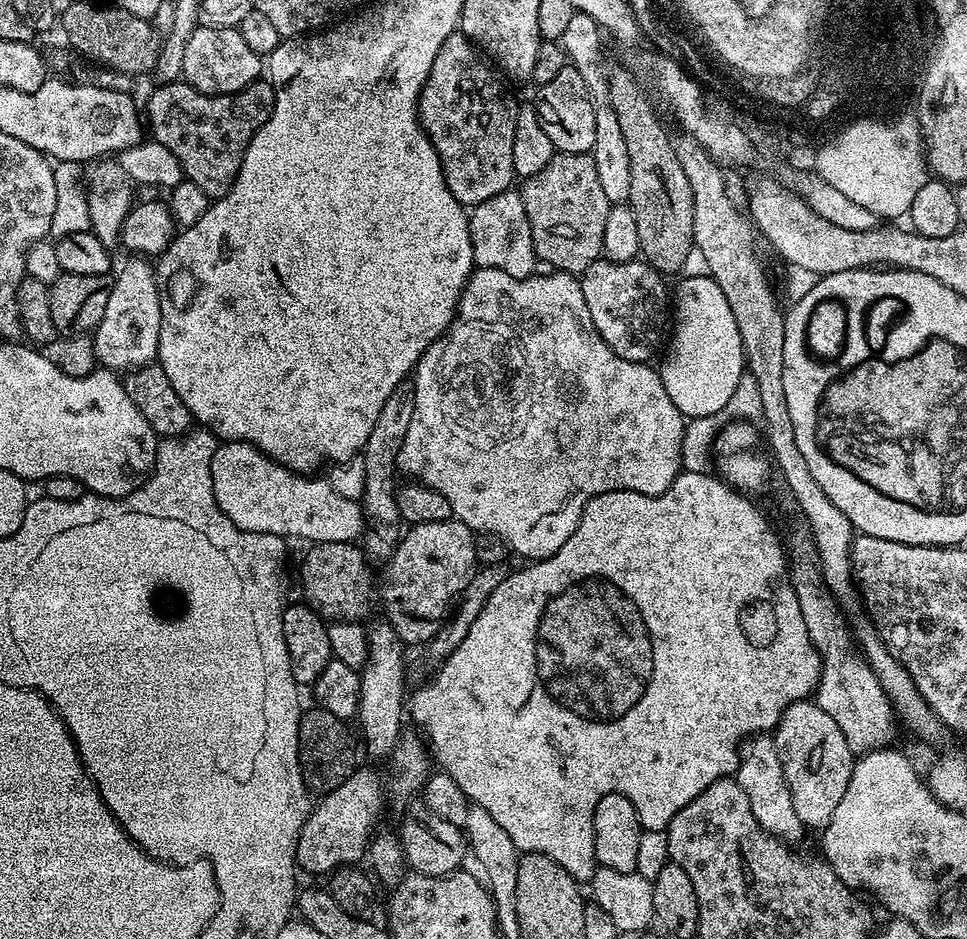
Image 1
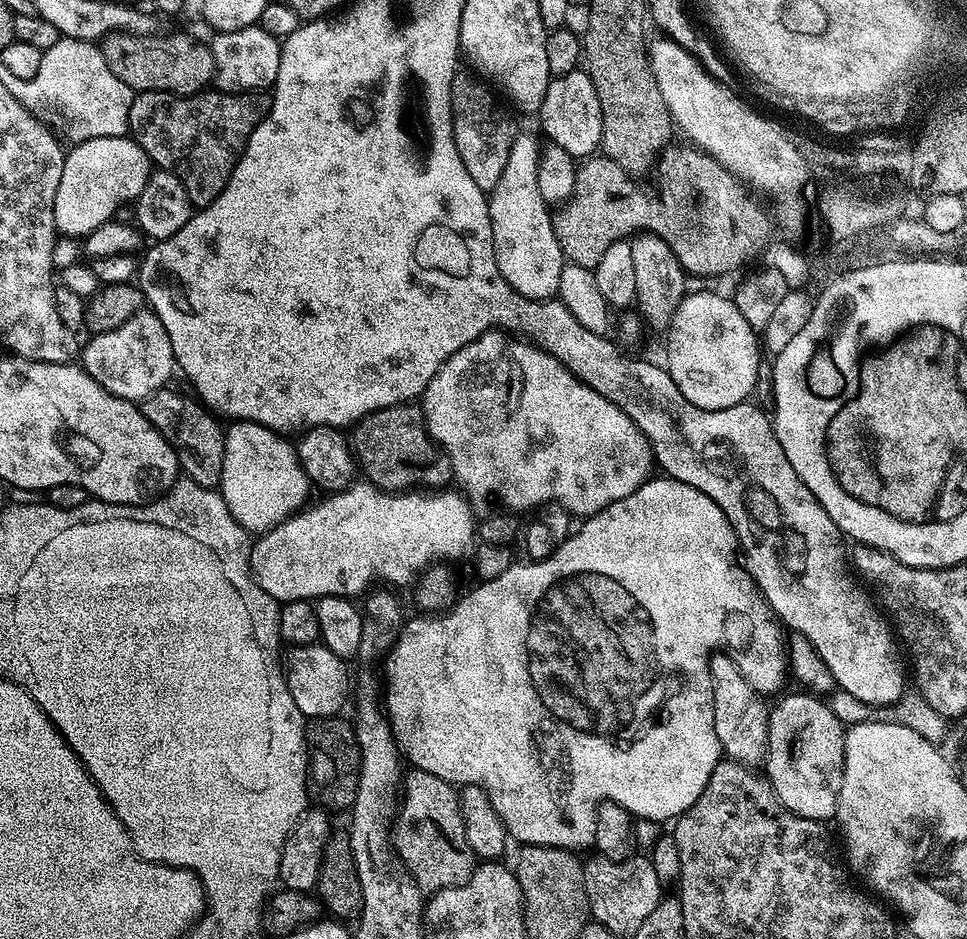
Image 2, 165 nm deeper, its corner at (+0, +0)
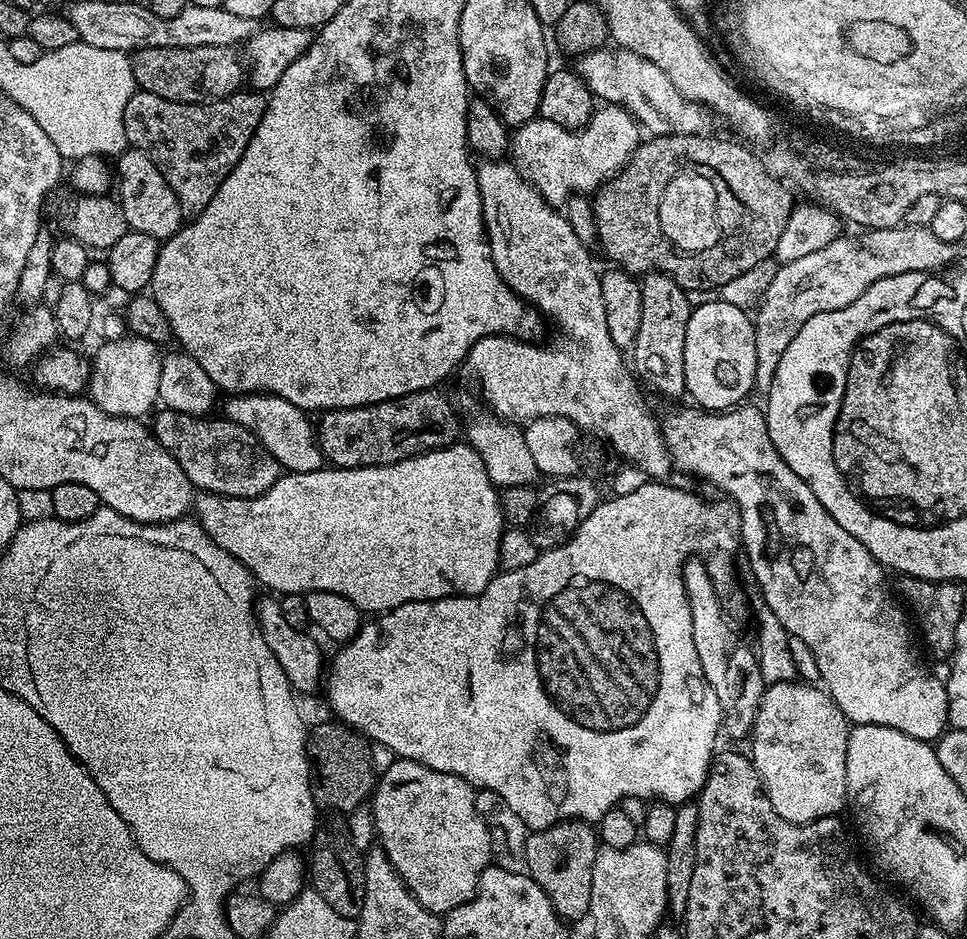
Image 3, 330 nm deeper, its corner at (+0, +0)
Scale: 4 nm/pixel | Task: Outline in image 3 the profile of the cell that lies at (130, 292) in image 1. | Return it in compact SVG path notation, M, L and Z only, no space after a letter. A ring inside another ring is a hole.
M131 334L125 335L123 339L109 340L102 344L96 357L91 357L90 360L91 400L111 416L147 417L157 407L160 399L161 349L154 342Z

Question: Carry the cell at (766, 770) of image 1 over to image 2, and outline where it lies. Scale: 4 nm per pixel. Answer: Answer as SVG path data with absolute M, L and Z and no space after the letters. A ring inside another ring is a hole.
M717 655L711 661L711 666L714 730L718 734L720 751L736 764L744 764L751 770L759 769L768 759L769 705L764 705L765 697L756 692L750 682L746 682L742 670L738 670L731 658Z

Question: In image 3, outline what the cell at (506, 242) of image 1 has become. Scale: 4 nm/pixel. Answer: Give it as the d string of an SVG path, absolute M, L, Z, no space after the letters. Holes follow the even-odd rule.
M618 104L597 107L592 119L580 131L537 118L515 129L510 140L510 160L520 175L549 202L555 201L555 196L592 194L629 167L633 154L642 143L640 132L642 128L636 117Z

